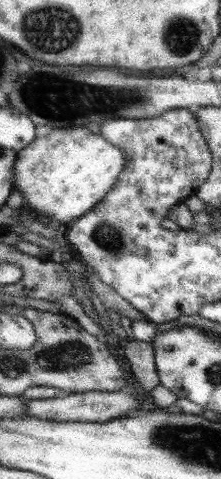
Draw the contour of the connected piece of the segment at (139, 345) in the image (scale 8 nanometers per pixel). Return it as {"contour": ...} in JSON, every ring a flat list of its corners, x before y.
{"contour":[[130,338,124,349,124,355,128,359,128,363,130,363,134,377,146,391,150,391,156,385,161,384,156,371,155,353,152,343,144,343,144,341]]}

